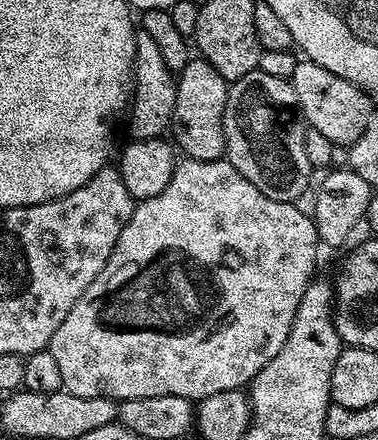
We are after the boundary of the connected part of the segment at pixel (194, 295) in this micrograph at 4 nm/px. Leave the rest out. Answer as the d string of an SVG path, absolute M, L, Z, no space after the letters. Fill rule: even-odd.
M183 158L175 166L172 181L164 193L156 193L156 197L143 199L135 206L100 277L88 285L80 301L76 301L72 307L72 313L68 313L60 329L56 329L48 350L52 357L56 357L62 390L76 397L104 397L115 401L136 397L184 397L191 401L201 401L216 393L245 388L276 357L276 353L284 349L306 287L315 278L318 247L320 240L313 218L300 213L294 203L264 197L264 193L256 189L256 185L252 185L252 181L248 181L248 177L244 177L244 173L240 173L225 158L216 161Z

